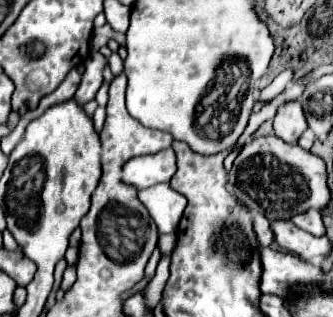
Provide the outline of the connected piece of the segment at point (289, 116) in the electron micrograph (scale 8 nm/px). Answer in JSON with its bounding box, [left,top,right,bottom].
[273,101,307,143]

